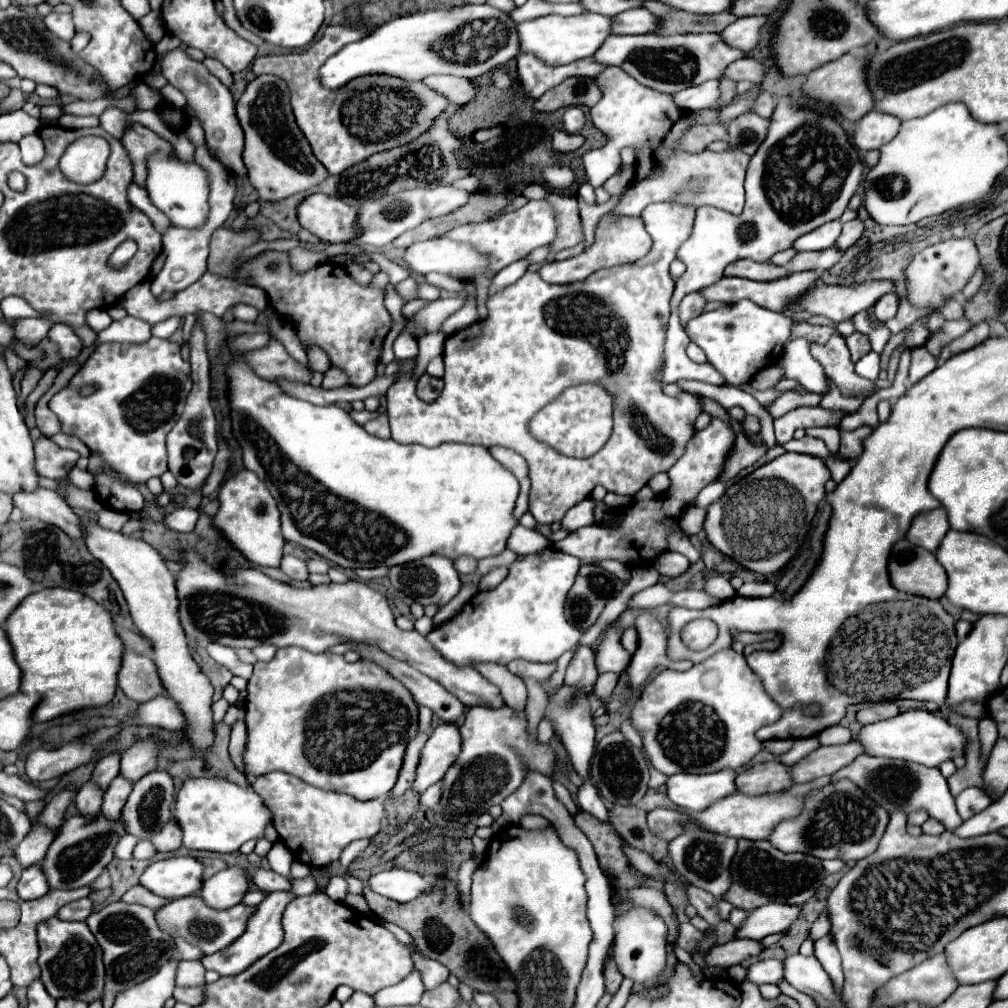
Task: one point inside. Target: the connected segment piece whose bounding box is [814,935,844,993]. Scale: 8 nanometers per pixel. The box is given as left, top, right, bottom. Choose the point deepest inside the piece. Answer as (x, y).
(825, 952)

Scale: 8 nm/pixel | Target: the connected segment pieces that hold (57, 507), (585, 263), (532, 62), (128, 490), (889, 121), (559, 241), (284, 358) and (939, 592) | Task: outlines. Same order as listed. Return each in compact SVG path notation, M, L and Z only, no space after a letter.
M36 487L30 493L18 491L12 495L12 501L26 517L34 517L34 519L52 523L56 527L64 527L64 531L68 531L72 539L82 537L78 517L56 491L44 489L44 487Z
M610 215L602 217L600 223L612 223L612 229L604 229L604 227L596 227L596 241L590 249L584 249L580 255L566 259L566 261L552 261L552 263L544 263L542 269L538 271L540 277L548 283L556 283L556 285L564 285L564 283L576 283L576 281L584 281L588 275L606 269L606 267L616 267L616 265L624 265L624 263L634 263L638 259L642 259L652 245L650 235L644 229L642 219L612 219Z
M520 53L518 57L518 75L524 85L524 93L532 97L542 97L548 87L574 77L574 75L586 75L592 77L596 71L602 71L604 67L596 63L594 59L578 59L568 65L546 65L542 59L538 59L534 53Z
M108 473L94 475L94 493L106 509L132 513L132 511L140 511L144 507L144 497L136 485L122 481Z
M870 111L868 115L864 115L864 119L856 121L852 141L860 151L880 149L884 143L888 143L898 135L900 125L902 121L894 115L886 115L882 111Z
M550 195L548 201L556 209L556 217L560 223L558 237L552 243L552 255L560 249L574 247L584 239L584 227L582 227L582 217L580 209L576 205L576 197L566 197L566 195Z
M274 337L268 343L268 347L248 351L244 355L244 359L260 377L264 377L268 381L286 379L286 381L296 381L296 383L310 383L310 379L312 379L312 369L308 365L296 363L286 353L282 343Z
M908 539L894 545L888 571L892 585L910 595L940 599L948 589L946 569L938 563L936 555L912 545Z

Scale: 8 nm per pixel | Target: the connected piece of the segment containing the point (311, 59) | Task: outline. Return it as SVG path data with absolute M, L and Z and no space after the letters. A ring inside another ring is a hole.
M350 23L328 25L324 29L324 35L314 45L310 45L304 53L286 53L286 57L256 57L252 63L252 71L256 75L262 75L262 73L272 75L274 73L274 75L282 75L282 79L288 83L288 87L292 91L292 109L296 115L296 123L304 131L308 143L312 145L316 159L320 163L324 163L324 167L328 167L328 171L332 175L344 173L348 167L362 163L364 159L368 159L374 153L412 143L422 133L426 133L432 127L434 119L448 107L448 99L444 95L432 91L424 81L410 81L410 85L408 85L404 79L390 77L390 75L362 75L362 77L352 79L348 85L344 85L340 89L324 87L318 79L318 69L324 65L324 61L332 53L338 53L340 47L348 45L350 41L364 39L364 35L368 35L368 29L362 25L350 25Z

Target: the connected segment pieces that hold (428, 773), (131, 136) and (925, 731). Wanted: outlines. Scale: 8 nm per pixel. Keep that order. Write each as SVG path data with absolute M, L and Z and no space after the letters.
M454 723L438 725L432 731L430 739L426 741L426 747L422 749L414 789L418 793L424 793L432 783L440 781L448 771L448 767L460 755L460 749L462 749L462 735L458 731L458 725Z
M132 123L120 143L124 145L124 149L130 155L132 161L132 169L134 169L134 183L138 183L140 187L144 187L146 183L146 157L148 153L156 151L156 149L172 149L172 145L168 141L164 141L162 137L158 137L154 131L146 129L140 123Z
M912 709L892 719L864 725L858 739L864 743L870 755L904 759L926 767L938 767L940 763L966 753L966 735L962 733L962 729L926 709Z

